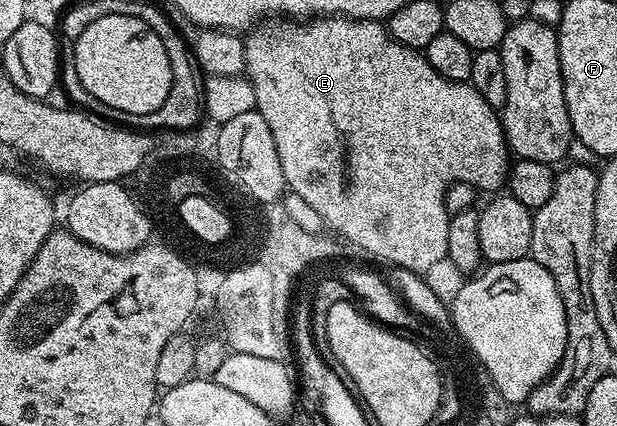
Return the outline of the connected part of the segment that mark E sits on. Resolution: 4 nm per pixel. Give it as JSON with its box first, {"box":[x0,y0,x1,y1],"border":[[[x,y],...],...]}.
{"box":[244,16,510,272],"border":[[[325,16],[308,20],[265,20],[244,38],[246,77],[252,83],[256,97],[256,109],[266,116],[270,132],[274,136],[274,148],[278,148],[278,160],[282,160],[282,172],[287,189],[302,196],[318,216],[322,216],[325,227],[331,228],[341,239],[353,242],[360,250],[373,254],[376,258],[392,266],[401,266],[407,270],[428,272],[431,266],[442,263],[448,257],[446,232],[449,213],[444,197],[456,182],[465,182],[475,186],[477,191],[499,191],[505,185],[510,169],[510,151],[504,141],[504,124],[501,115],[478,96],[478,92],[468,82],[455,82],[430,68],[419,50],[398,44],[388,34],[383,21],[370,18],[341,18]]]}

